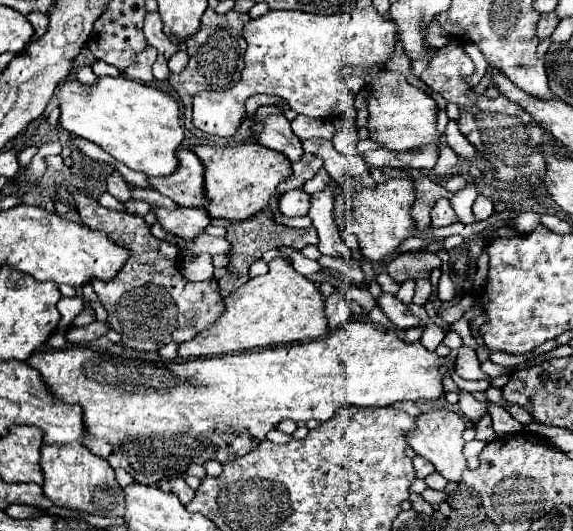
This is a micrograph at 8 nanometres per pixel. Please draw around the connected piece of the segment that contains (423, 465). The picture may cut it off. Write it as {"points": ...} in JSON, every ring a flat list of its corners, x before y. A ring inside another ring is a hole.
{"points":[[415,456,413,458,413,466,415,466,415,476,417,478,427,478,429,474,435,472,435,466,429,460,421,458,421,456]]}

